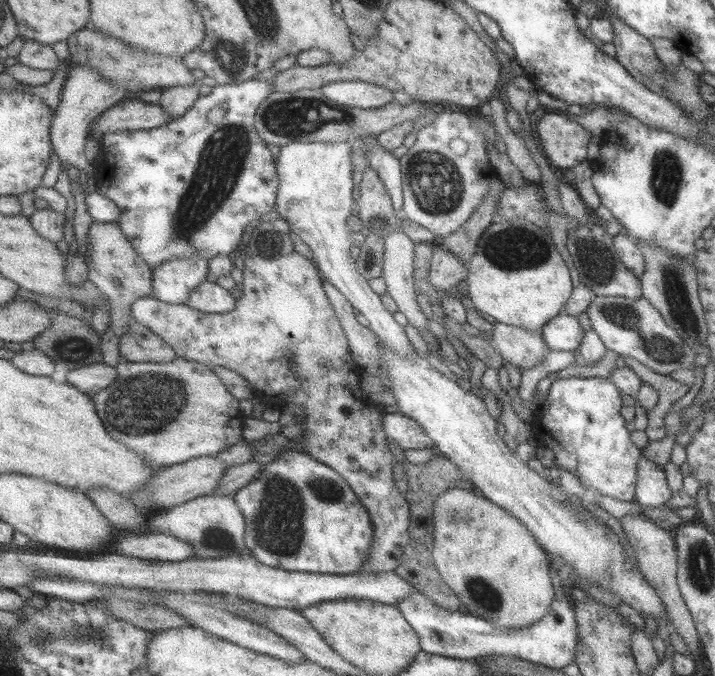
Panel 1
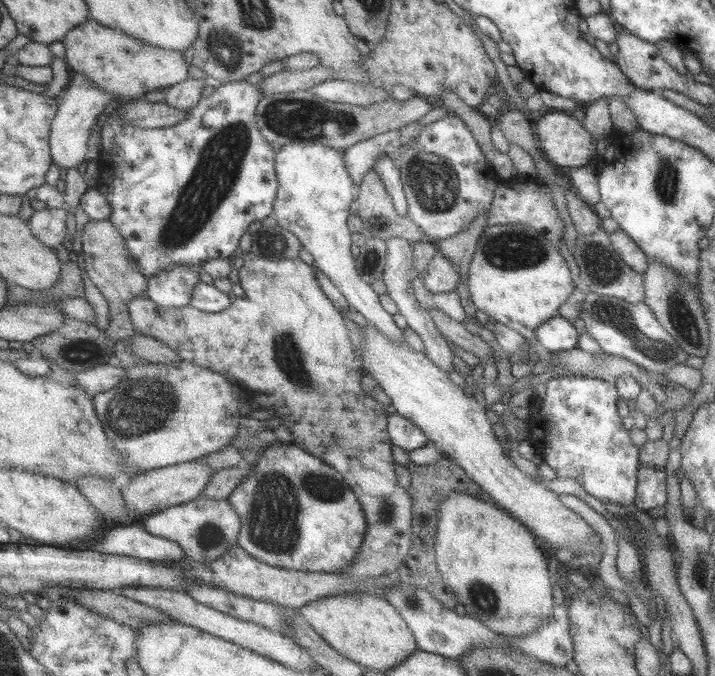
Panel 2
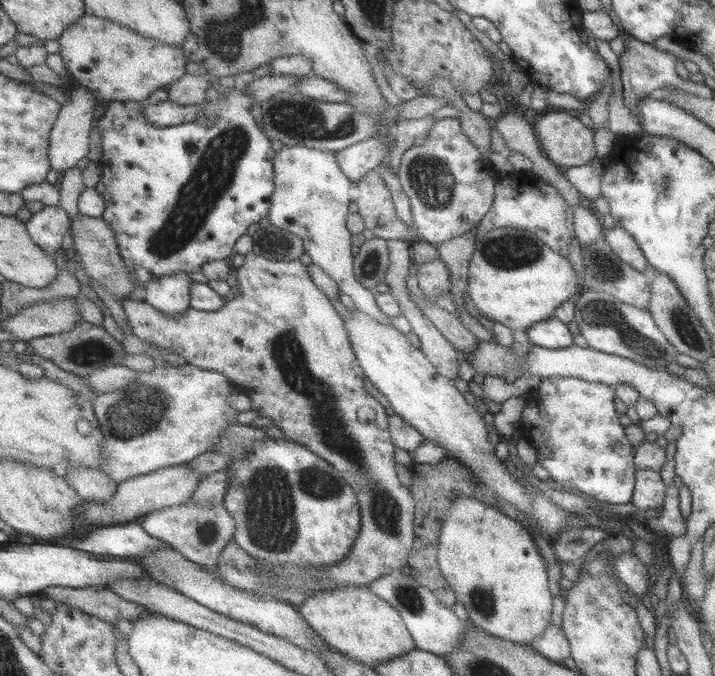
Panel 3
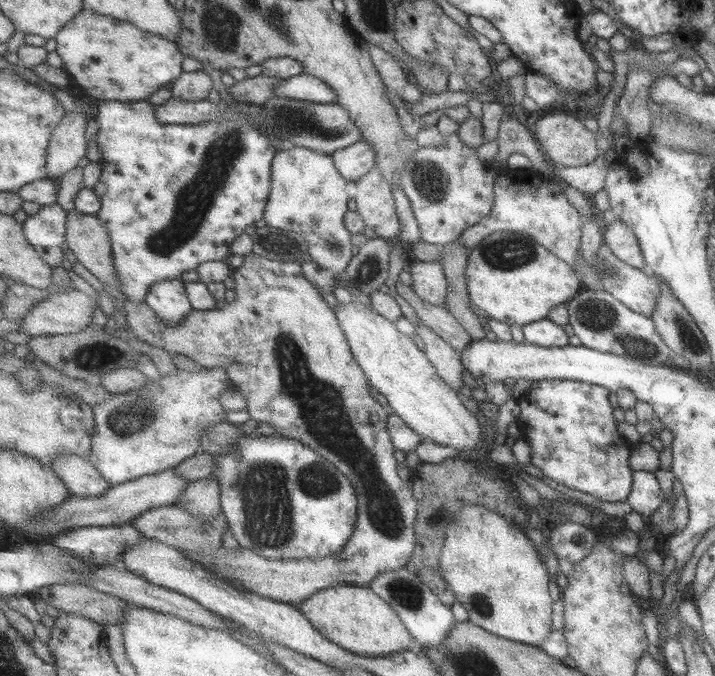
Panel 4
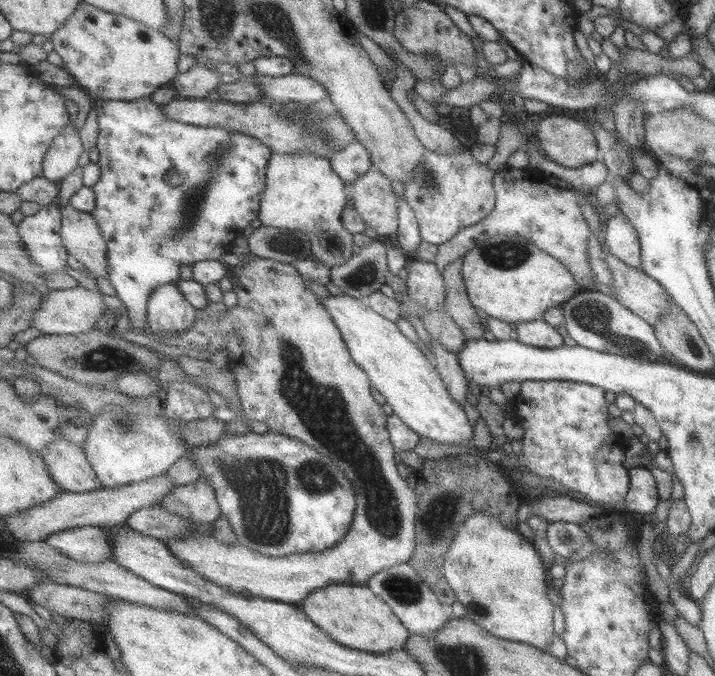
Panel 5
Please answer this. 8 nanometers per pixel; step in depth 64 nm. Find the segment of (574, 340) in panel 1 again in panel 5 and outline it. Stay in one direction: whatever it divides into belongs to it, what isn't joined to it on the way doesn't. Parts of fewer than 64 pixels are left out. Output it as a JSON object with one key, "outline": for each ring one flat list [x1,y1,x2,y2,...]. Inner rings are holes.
{"outline":[[535,320,516,324,517,341,538,348,558,348,563,345,557,328,545,321]]}

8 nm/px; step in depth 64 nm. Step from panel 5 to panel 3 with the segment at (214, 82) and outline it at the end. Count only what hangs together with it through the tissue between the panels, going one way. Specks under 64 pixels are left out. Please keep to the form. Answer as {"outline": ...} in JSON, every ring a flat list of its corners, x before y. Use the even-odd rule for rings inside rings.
{"outline":[[186,74,169,86,170,99,184,105,200,105,207,98,211,83,207,75]]}

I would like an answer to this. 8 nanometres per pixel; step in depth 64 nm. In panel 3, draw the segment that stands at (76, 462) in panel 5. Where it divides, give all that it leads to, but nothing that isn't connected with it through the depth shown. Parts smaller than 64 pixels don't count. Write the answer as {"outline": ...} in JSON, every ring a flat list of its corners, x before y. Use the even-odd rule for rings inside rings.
{"outline":[[71,467,65,477,85,501,106,503,118,491,118,482,101,469]]}

